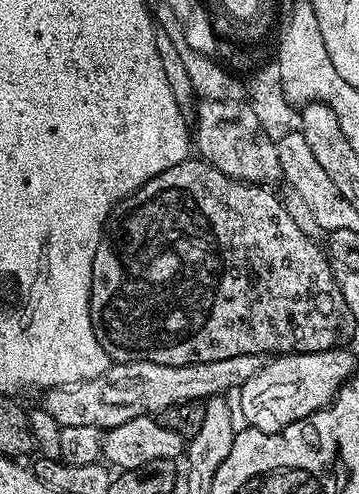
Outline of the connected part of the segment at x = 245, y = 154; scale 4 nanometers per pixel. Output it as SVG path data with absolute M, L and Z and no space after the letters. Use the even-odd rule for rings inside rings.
M201 100L195 110L197 124L193 128L193 142L200 159L209 164L218 165L222 172L228 174L233 180L244 180L246 184L272 185L272 180L282 179L279 166L277 142L264 133L264 128L259 124L258 115L252 110L248 102L241 100Z

